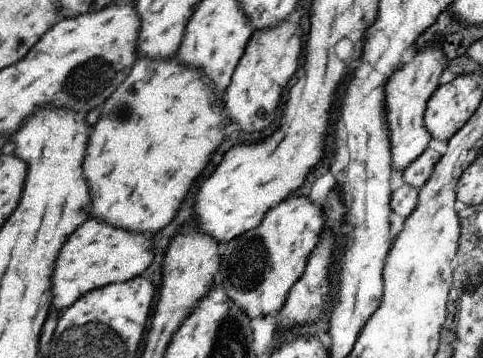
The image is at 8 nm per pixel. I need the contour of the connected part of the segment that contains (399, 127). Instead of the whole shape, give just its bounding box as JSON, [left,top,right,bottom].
[385,42,447,176]

